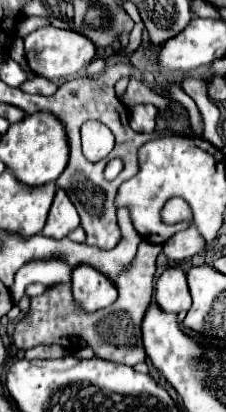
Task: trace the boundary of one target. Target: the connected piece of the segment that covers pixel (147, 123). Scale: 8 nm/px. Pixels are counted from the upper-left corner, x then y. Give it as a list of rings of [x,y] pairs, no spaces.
[[[135,105],[129,109],[131,127],[137,133],[152,133],[155,130],[159,111],[153,105]]]

